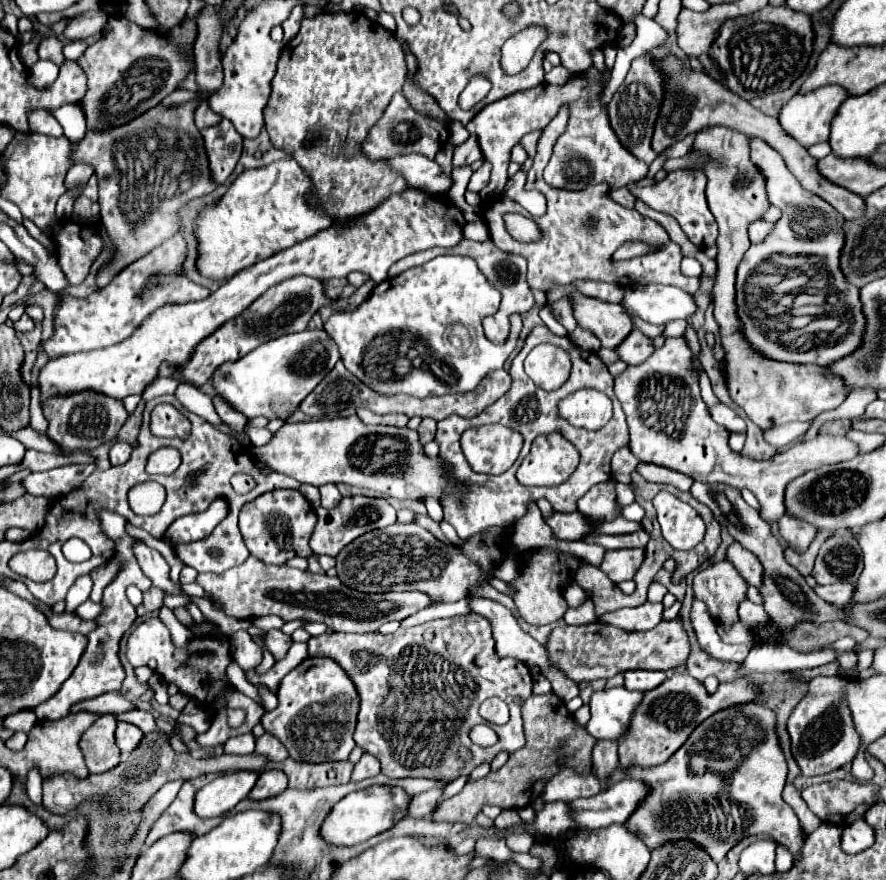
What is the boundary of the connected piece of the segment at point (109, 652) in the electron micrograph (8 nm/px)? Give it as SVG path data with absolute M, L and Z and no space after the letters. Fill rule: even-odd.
M104 510L104 512L100 512L100 522L102 522L104 532L110 538L114 538L114 542L116 542L116 556L118 556L118 560L122 560L122 568L118 570L118 576L114 578L114 582L104 588L104 606L106 606L106 612L96 618L98 628L88 634L88 646L86 646L86 652L80 658L80 664L76 666L72 676L62 684L62 688L50 700L46 700L46 704L38 704L38 708L36 708L38 720L58 720L58 718L64 718L64 716L68 716L72 704L76 704L80 700L96 698L96 696L106 694L106 692L118 692L120 686L122 686L122 680L124 680L124 670L122 670L122 664L118 662L118 642L120 642L122 634L136 620L136 610L130 604L130 600L126 598L126 586L136 584L140 590L150 590L152 582L144 576L144 572L138 568L138 562L134 560L132 546L134 546L136 538L126 534L126 518L122 518L122 516L114 514L114 512Z

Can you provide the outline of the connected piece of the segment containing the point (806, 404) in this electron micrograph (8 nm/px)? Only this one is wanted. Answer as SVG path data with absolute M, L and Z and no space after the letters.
M710 126L698 132L694 148L698 152L710 152L710 156L714 156L714 164L706 164L704 174L708 176L708 206L720 230L720 236L716 240L718 272L714 286L714 318L720 326L722 346L726 352L726 386L730 398L746 412L746 416L752 422L756 422L762 430L766 430L770 426L786 422L810 422L820 412L838 408L844 402L846 392L840 380L826 378L826 372L822 372L822 368L818 366L774 362L760 356L758 352L754 352L754 348L750 348L750 344L740 332L740 320L736 316L734 304L736 268L744 252L750 248L748 224L760 218L772 206L766 196L766 178L758 172L758 168L754 168L746 138L748 136L738 130Z

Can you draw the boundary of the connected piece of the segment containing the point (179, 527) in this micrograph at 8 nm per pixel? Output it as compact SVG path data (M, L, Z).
M216 498L206 512L200 514L190 514L178 518L166 532L164 540L168 544L180 544L180 542L192 542L192 540L202 540L206 538L218 522L228 514L228 500L226 498Z

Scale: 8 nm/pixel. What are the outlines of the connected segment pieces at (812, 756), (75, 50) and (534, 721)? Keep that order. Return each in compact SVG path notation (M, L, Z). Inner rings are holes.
M816 676L808 684L808 694L796 706L788 720L788 732L792 738L792 754L804 776L828 774L852 762L862 746L858 732L854 732L854 720L846 704L846 684L850 678L844 676Z
M76 40L76 42L68 42L68 44L64 44L64 56L66 58L78 58L78 56L82 56L82 52L86 50L86 42L82 42L82 40Z
M556 694L544 696L530 696L522 706L522 720L526 720L526 744L518 752L510 756L510 760L498 770L490 772L480 780L468 782L460 794L444 800L438 804L436 812L430 816L434 820L446 822L466 822L474 824L476 814L482 810L484 804L500 806L500 808L520 808L522 806L522 792L524 792L524 806L532 804L536 796L542 796L546 784L558 770L574 768L578 774L588 774L592 768L592 748L596 740L586 732L584 726L574 722L572 712L566 708L564 700ZM558 758L564 758L560 764Z

